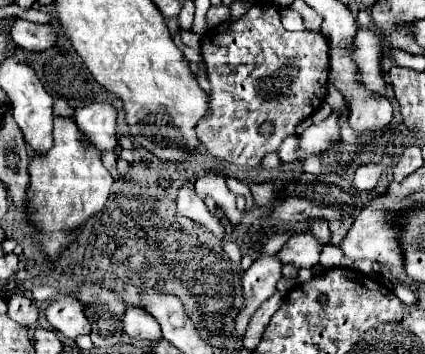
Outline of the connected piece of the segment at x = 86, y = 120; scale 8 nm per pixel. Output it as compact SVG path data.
M94 101L88 107L82 107L76 111L78 127L84 131L88 141L102 151L114 149L118 145L116 117L118 117L118 111L112 103Z

